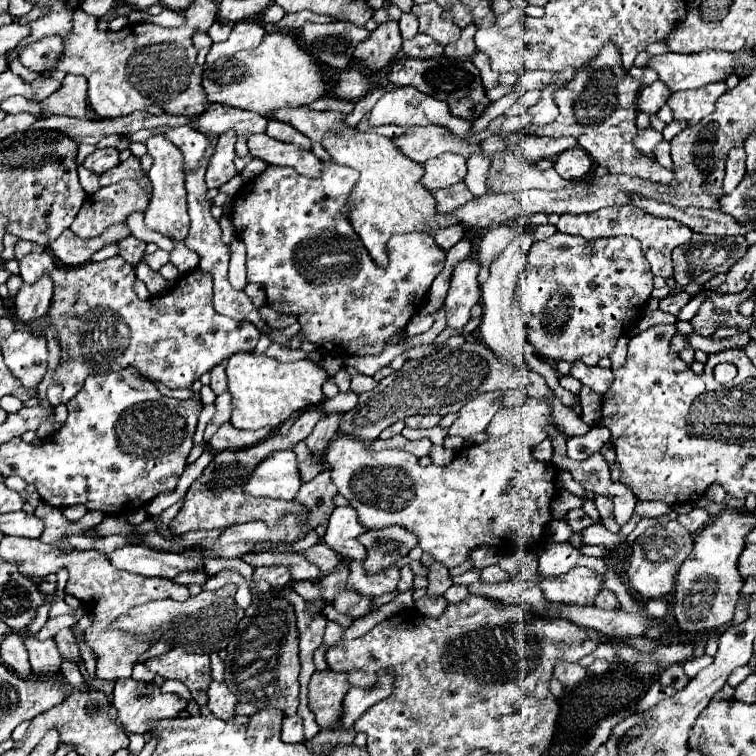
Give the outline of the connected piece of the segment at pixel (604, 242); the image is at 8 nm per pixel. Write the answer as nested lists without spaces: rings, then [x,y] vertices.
[[[555,232],[551,238],[531,246],[527,266],[517,280],[515,300],[519,302],[529,342],[541,358],[581,360],[587,366],[595,366],[613,352],[619,336],[631,330],[651,292],[653,274],[643,258],[639,240],[613,236],[589,242],[581,236]]]

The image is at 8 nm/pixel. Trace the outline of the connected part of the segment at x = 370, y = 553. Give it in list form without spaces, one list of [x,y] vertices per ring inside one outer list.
[[[387,526],[383,530],[367,530],[359,536],[359,542],[367,548],[365,570],[375,574],[407,556],[417,546],[417,536],[403,526]]]

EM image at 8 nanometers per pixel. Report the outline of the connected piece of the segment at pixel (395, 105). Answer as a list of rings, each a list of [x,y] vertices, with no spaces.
[[[401,86],[401,88],[391,88],[387,90],[375,104],[375,108],[369,114],[369,126],[381,126],[381,124],[407,124],[407,126],[423,126],[423,124],[439,124],[449,128],[453,134],[467,138],[471,132],[471,122],[463,120],[463,118],[455,118],[451,116],[449,108],[445,102],[435,100],[419,90],[415,90],[413,86]]]

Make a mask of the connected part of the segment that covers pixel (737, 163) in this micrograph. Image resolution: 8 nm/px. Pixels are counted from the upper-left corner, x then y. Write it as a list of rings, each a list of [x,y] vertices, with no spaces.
[[[735,146],[729,150],[725,160],[725,184],[723,184],[725,194],[737,188],[743,174],[745,174],[745,150],[741,146]]]

